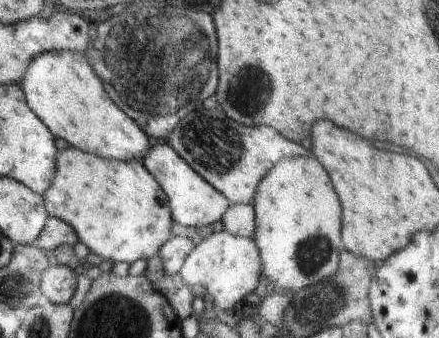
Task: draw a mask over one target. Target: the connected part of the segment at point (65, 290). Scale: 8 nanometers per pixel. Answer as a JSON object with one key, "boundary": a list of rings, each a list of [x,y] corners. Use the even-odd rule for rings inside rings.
{"boundary":[[[52,263],[42,273],[43,300],[54,304],[68,304],[78,284],[78,273],[69,266]]]}

